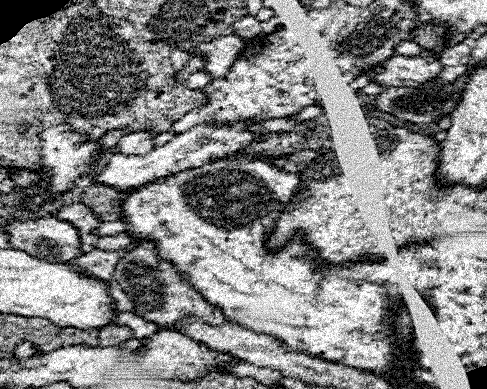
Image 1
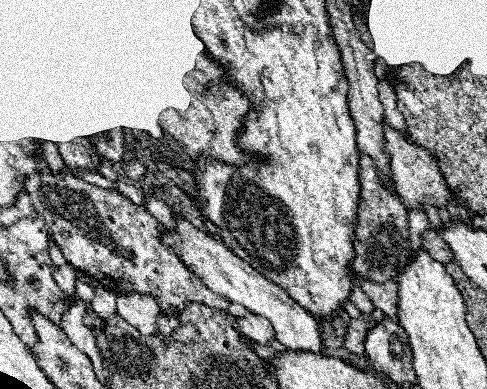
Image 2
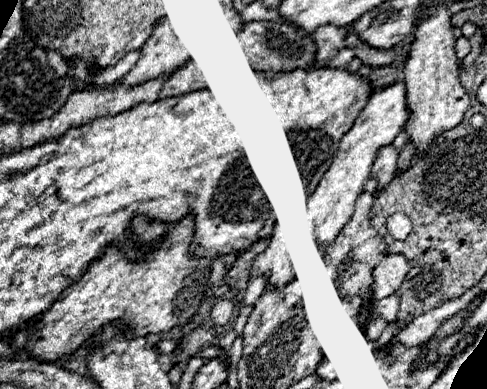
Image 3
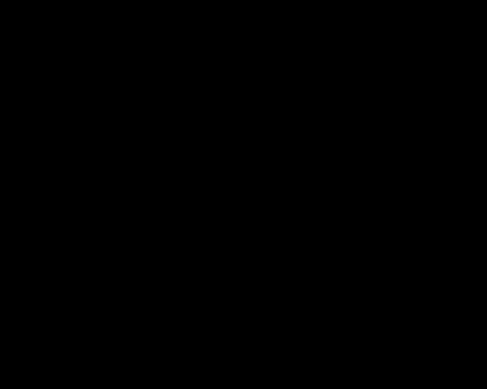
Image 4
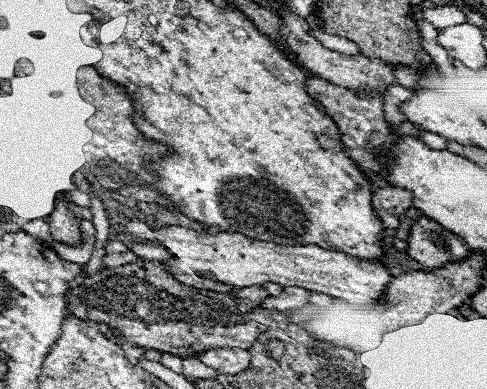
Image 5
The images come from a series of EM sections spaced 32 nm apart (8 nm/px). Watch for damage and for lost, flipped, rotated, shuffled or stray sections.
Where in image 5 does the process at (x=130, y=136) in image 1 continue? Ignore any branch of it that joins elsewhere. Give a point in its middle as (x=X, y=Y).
(x=292, y=298)

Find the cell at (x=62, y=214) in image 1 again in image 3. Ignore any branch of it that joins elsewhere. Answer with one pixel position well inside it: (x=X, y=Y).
(x=378, y=57)

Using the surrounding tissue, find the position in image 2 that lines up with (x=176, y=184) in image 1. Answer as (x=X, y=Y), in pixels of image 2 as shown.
(x=279, y=278)

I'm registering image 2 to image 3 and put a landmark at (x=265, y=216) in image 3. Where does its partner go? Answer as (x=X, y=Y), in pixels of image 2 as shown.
(x=224, y=228)

